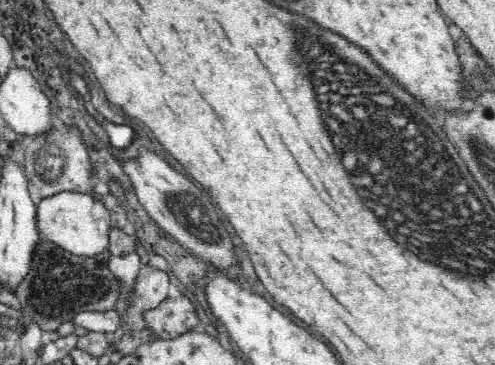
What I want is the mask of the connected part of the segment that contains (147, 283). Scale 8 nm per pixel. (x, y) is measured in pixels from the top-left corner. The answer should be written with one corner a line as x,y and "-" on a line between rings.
141,264
140,274
131,288
129,309
121,316
120,321
131,331
145,328
143,311
156,308
168,295
174,294
168,272
157,270
152,266

